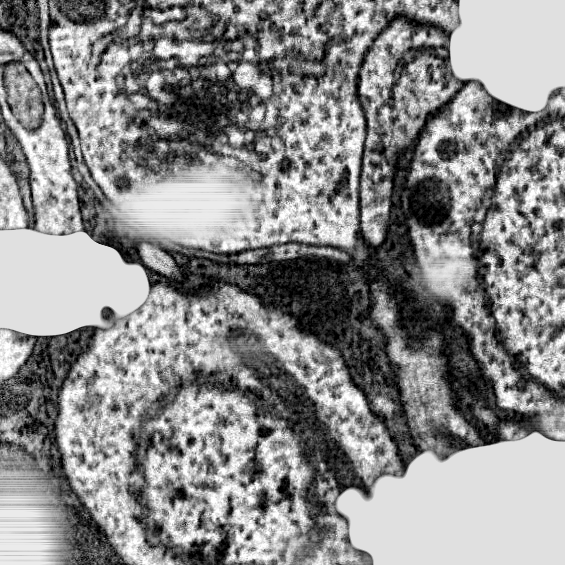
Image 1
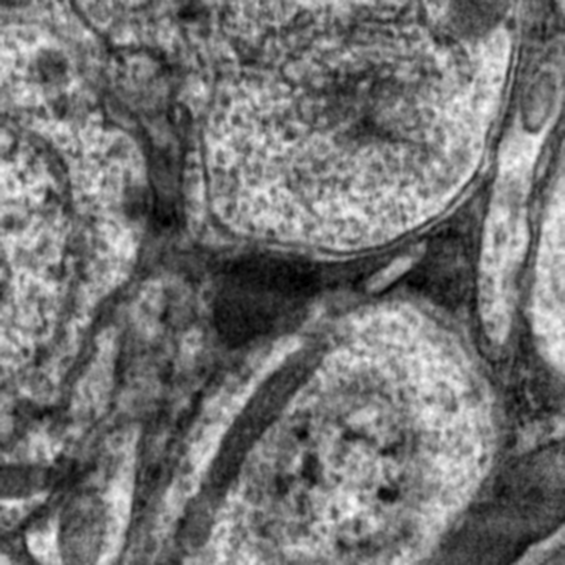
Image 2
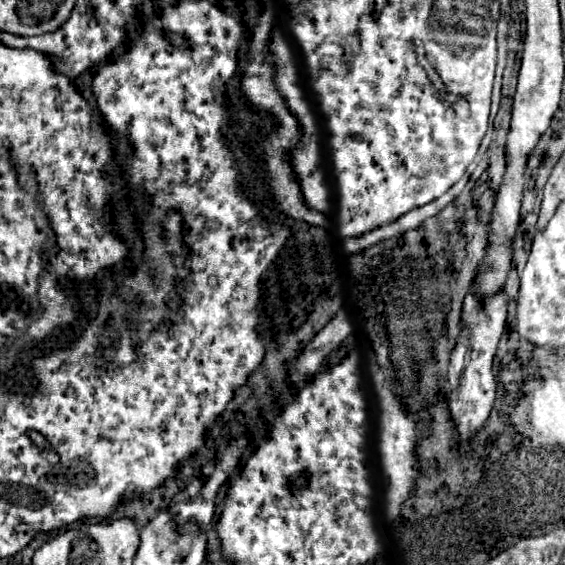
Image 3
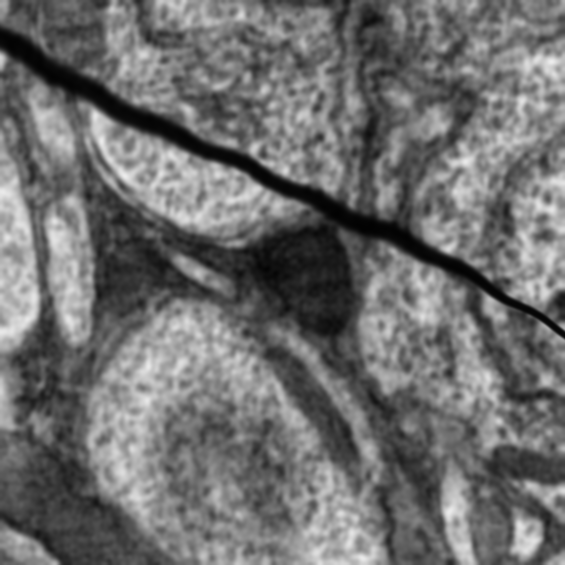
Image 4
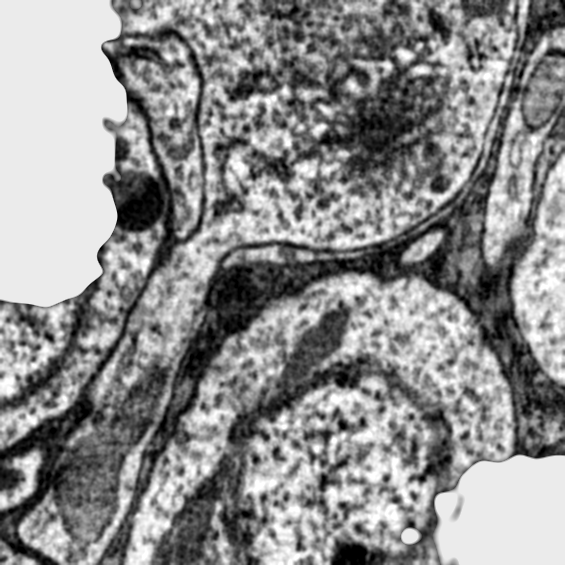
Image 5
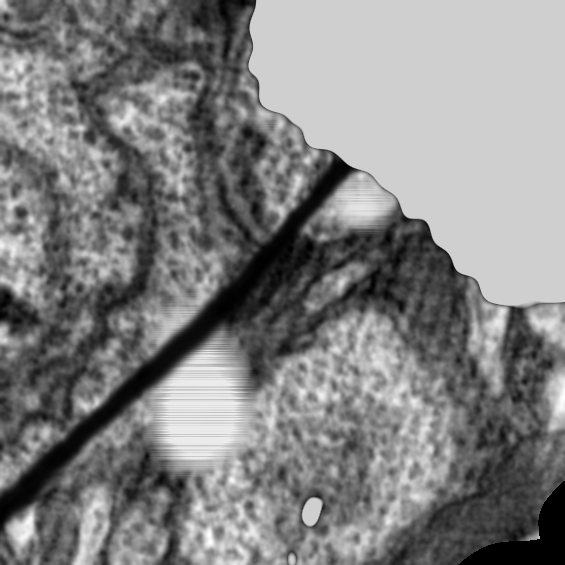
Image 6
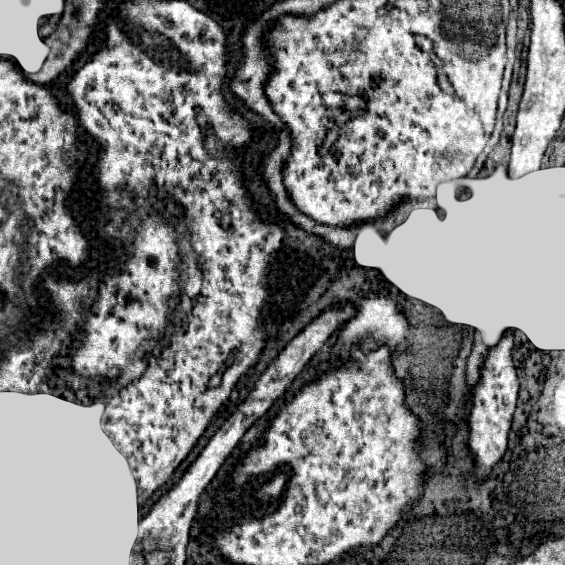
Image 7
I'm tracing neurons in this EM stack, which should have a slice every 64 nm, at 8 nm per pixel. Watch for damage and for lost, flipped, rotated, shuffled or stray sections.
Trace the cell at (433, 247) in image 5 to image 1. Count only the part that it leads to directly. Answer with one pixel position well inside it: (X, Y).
(154, 259)

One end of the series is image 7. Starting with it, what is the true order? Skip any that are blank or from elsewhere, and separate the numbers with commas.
7, 3, 6, 4, 2, 1, 5

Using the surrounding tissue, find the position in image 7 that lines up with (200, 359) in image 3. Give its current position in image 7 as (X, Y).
(185, 362)

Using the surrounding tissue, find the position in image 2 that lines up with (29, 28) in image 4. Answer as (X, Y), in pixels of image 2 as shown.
(521, 1)

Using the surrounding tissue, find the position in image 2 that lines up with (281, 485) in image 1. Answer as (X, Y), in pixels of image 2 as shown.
(283, 485)

